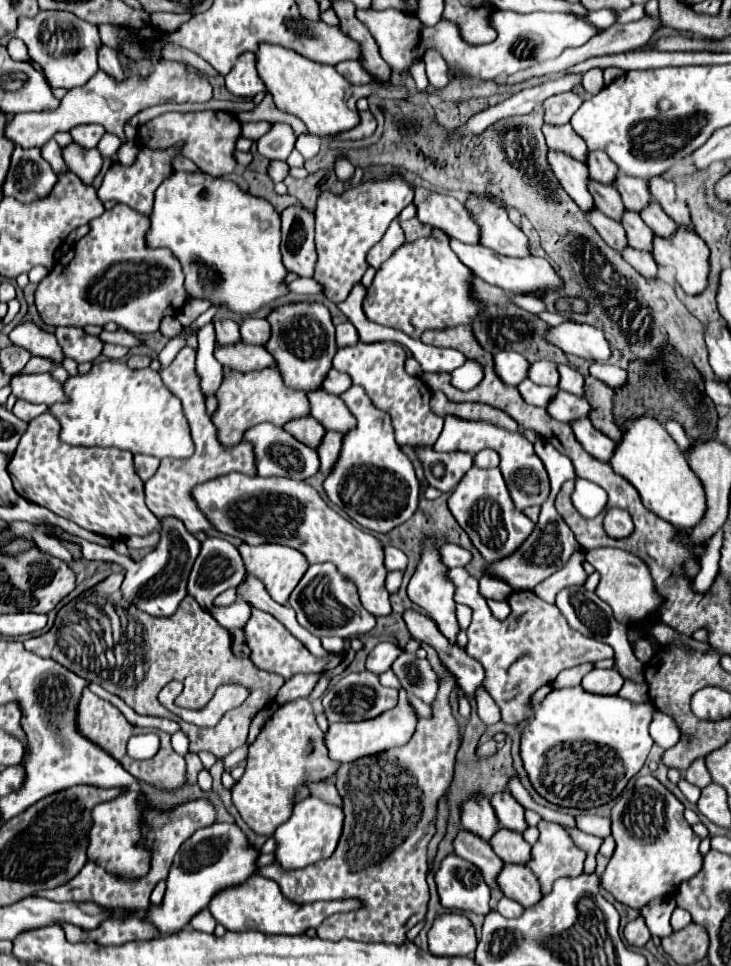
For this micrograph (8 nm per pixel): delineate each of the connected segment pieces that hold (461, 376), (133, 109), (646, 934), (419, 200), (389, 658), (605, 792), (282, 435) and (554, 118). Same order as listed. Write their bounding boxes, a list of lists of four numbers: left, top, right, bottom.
[[450,362,482,390],[6,60,212,148],[624,916,650,948],[414,184,480,244],[366,642,400,674],[520,686,654,810],[244,424,320,480],[544,92,582,124]]

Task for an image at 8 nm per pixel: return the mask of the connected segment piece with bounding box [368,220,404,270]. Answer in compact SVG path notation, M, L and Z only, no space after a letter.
M394 220L390 224L390 228L386 230L384 238L368 252L368 264L378 270L382 266L382 262L386 262L402 244L404 244L404 232L402 232L398 220Z

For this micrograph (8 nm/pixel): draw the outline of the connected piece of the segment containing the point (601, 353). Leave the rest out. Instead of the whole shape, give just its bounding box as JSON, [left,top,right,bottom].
[544,322,610,362]

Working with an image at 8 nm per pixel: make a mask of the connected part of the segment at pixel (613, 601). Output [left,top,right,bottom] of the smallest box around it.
[586,548,660,626]

